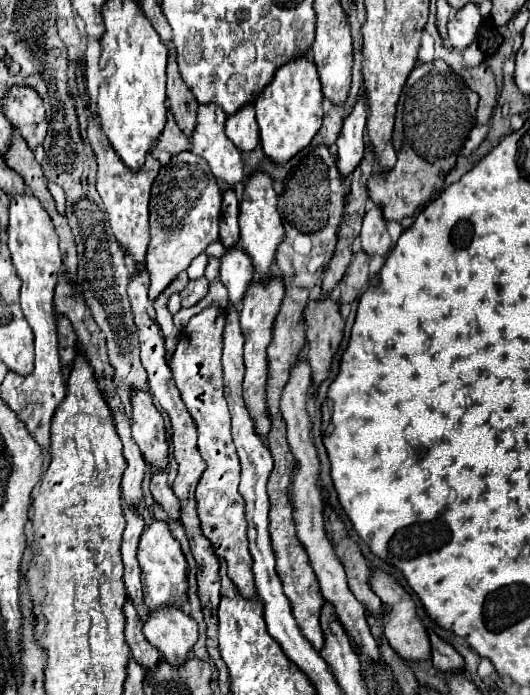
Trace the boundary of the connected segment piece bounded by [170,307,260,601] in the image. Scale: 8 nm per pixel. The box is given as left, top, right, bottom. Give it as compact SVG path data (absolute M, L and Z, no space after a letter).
M206 307L202 313L194 315L194 317L188 321L188 325L184 327L182 335L180 335L180 341L178 341L176 351L174 351L174 355L172 355L170 369L172 369L172 375L174 375L176 387L178 387L180 395L182 395L182 401L184 401L188 413L192 415L192 419L194 419L194 423L196 423L196 429L198 429L198 451L200 451L202 459L206 461L206 471L202 473L202 477L200 477L200 481L198 481L198 487L196 487L196 507L198 507L198 517L200 517L202 533L204 533L204 537L214 545L216 555L220 555L220 557L226 559L226 563L228 563L228 577L234 581L238 593L244 595L244 599L250 599L250 601L256 599L256 601L260 601L260 597L256 595L256 585L254 585L254 575L252 575L252 555L250 555L250 551L248 551L248 521L246 521L246 511L244 511L244 497L242 497L242 493L238 491L238 483L240 483L240 461L238 461L238 455L236 455L236 447L232 447L232 437L230 437L230 413L228 413L228 405L224 403L224 393L222 393L222 389L224 389L224 387L222 387L222 371L220 371L220 333L222 333L222 327L224 327L224 311L218 309L218 307Z

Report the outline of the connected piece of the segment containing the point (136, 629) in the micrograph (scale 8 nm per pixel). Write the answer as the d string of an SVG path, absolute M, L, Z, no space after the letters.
M130 601L124 605L124 615L126 615L126 643L132 651L132 657L144 671L156 669L160 663L160 653L146 641L142 633L142 621Z

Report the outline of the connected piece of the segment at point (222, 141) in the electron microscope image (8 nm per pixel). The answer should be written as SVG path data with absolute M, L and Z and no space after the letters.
M216 103L198 105L196 127L192 133L192 153L204 157L210 165L214 177L226 187L234 187L238 181L244 181L240 151L228 135L224 133L226 113Z

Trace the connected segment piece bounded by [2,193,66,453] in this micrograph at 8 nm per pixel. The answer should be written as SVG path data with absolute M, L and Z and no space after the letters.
M32 193L10 197L8 207L10 223L8 223L8 249L12 255L12 265L16 275L22 281L22 311L26 321L34 331L36 345L36 367L28 377L20 377L8 373L2 383L2 399L20 415L26 423L30 435L42 445L44 453L50 447L50 421L66 395L64 377L60 371L58 357L58 337L56 337L56 315L52 305L52 295L56 287L56 277L62 271L62 259L58 251L58 235L54 231L50 215L42 209L40 201Z

